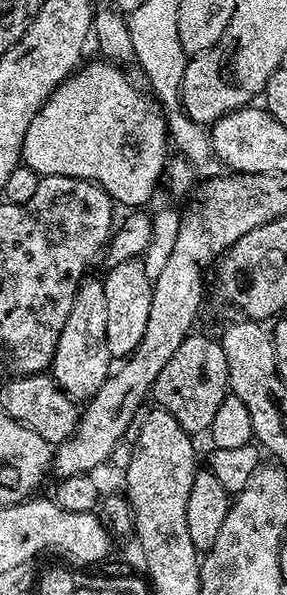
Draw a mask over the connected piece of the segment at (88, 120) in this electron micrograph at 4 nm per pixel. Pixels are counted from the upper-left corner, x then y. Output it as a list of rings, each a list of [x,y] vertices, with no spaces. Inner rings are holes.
[[[99,61],[100,63],[85,62],[75,73],[63,79],[58,86],[53,89],[48,100],[42,105],[40,112],[30,121],[30,129],[26,129],[26,141],[22,141],[22,153],[20,154],[23,166],[37,171],[42,177],[45,175],[61,175],[62,177],[74,177],[75,179],[89,179],[91,183],[96,183],[112,198],[113,204],[120,203],[126,209],[143,208],[143,203],[156,191],[156,186],[161,186],[162,176],[165,174],[170,158],[170,136],[168,134],[168,124],[164,122],[164,112],[147,94],[143,95],[134,84],[128,80],[128,75],[123,66],[111,61]]]

